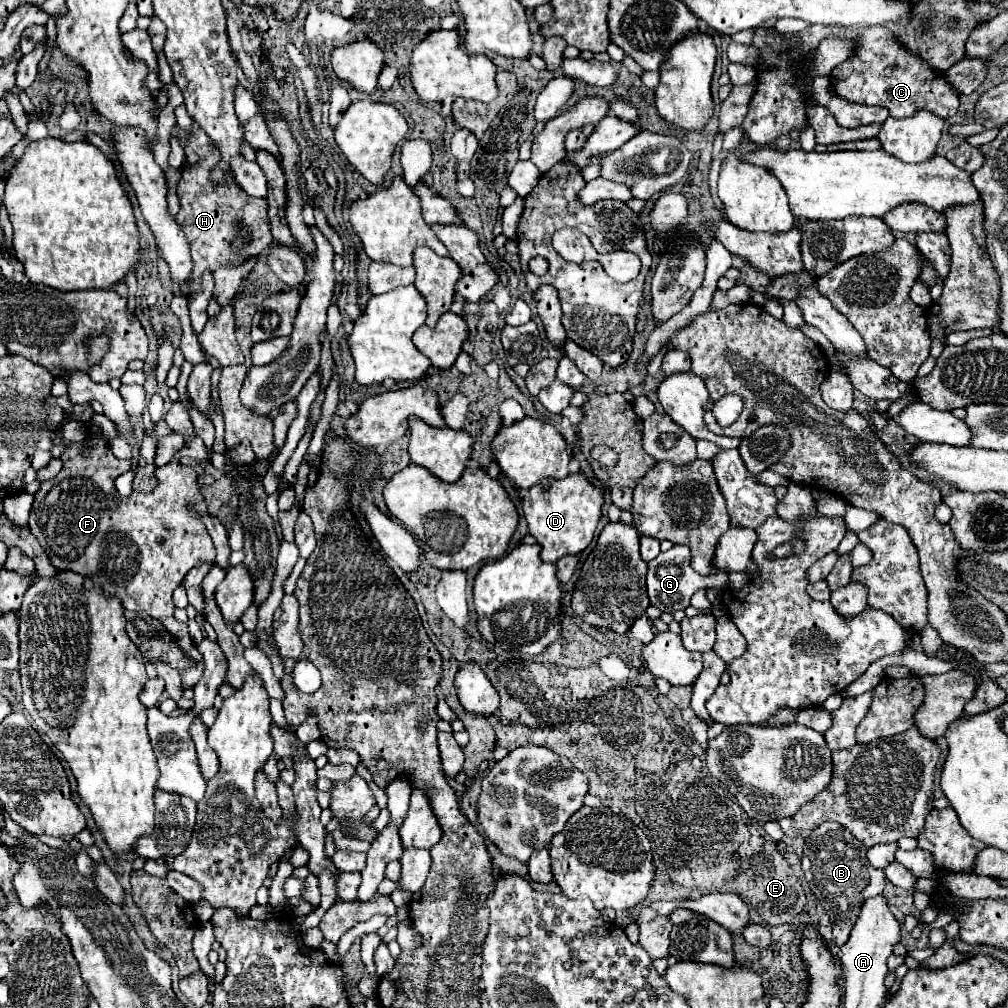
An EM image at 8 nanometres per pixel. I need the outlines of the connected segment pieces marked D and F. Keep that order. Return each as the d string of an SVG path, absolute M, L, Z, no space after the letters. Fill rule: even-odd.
M581 472L569 474L563 480L553 480L549 488L533 486L523 498L523 512L527 518L529 534L535 536L541 546L543 562L557 562L567 554L583 552L595 536L595 528L601 518L603 490L595 488Z
M89 426L83 442L71 442L61 462L63 470L43 482L33 496L29 516L31 534L39 540L57 570L81 574L87 590L101 588L101 572L105 572L107 594L117 596L127 610L143 610L159 620L175 638L185 658L195 662L195 666L181 670L181 688L193 688L203 678L203 656L195 648L187 624L175 620L171 594L191 568L215 562L211 536L203 522L191 514L207 510L207 502L195 480L197 472L173 458L159 468L161 484L157 490L149 494L133 492L129 498L123 498L115 490L115 478L125 470L119 470L119 460L97 426ZM81 446L87 446L89 452L83 454Z

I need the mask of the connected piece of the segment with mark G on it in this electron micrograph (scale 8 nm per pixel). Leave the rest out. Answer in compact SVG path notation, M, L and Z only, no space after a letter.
M673 546L667 552L661 552L657 558L649 562L649 572L647 572L647 594L651 600L651 606L657 606L661 612L677 612L685 610L689 606L691 596L699 588L715 588L721 592L729 584L729 574L709 574L701 576L691 568L691 558L687 546Z

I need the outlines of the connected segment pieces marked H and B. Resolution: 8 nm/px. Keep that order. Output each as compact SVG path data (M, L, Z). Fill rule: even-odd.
M193 122L191 132L185 132L181 126L173 126L171 136L175 136L183 150L185 150L185 162L181 166L181 180L177 184L177 196L181 202L181 210L175 216L177 224L183 228L189 246L191 246L191 292L201 292L203 272L217 270L221 266L239 266L249 256L261 254L269 244L273 242L269 220L267 220L267 200L265 198L251 198L243 194L243 190L235 184L233 176L227 176L219 182L211 180L211 170L219 164L219 150L215 150L211 138ZM237 226L241 226L243 232L251 236L247 246L241 252L233 252L231 238L237 232Z
M823 822L805 840L801 864L811 892L817 896L825 914L829 916L829 924L833 930L833 940L827 942L829 950L833 946L841 948L847 942L863 902L885 890L887 878L883 870L877 870L867 862L865 850L867 850L865 844L851 836L851 832L837 822Z

